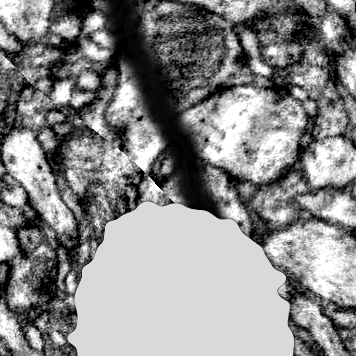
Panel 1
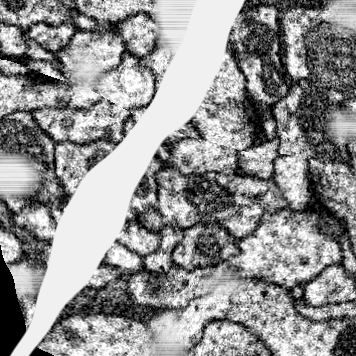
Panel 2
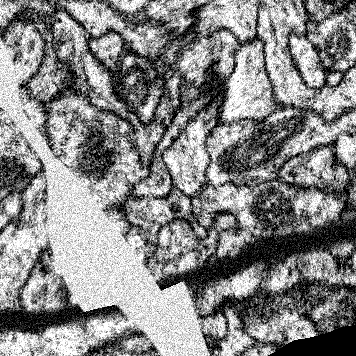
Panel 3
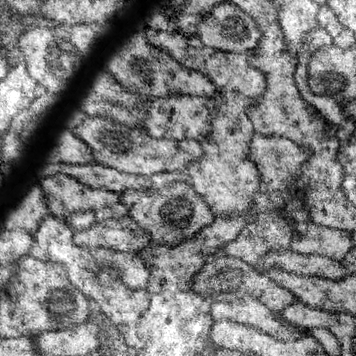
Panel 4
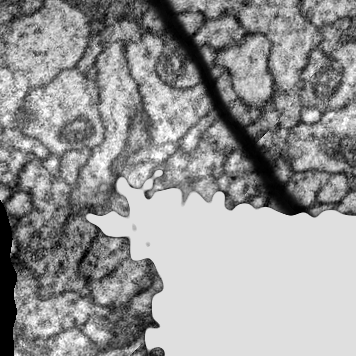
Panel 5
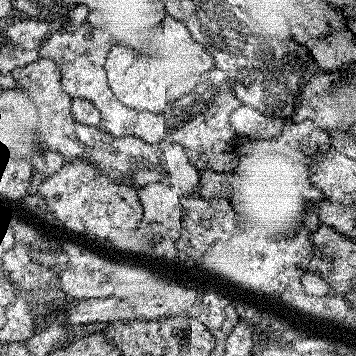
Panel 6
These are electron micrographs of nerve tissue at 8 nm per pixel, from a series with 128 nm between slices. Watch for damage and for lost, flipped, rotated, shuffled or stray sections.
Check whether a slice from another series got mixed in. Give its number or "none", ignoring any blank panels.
1

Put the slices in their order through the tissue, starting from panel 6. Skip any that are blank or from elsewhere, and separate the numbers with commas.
6, 2, 3, 5, 4

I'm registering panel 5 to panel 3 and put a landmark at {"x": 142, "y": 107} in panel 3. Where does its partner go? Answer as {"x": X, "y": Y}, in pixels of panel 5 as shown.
{"x": 180, "y": 84}

